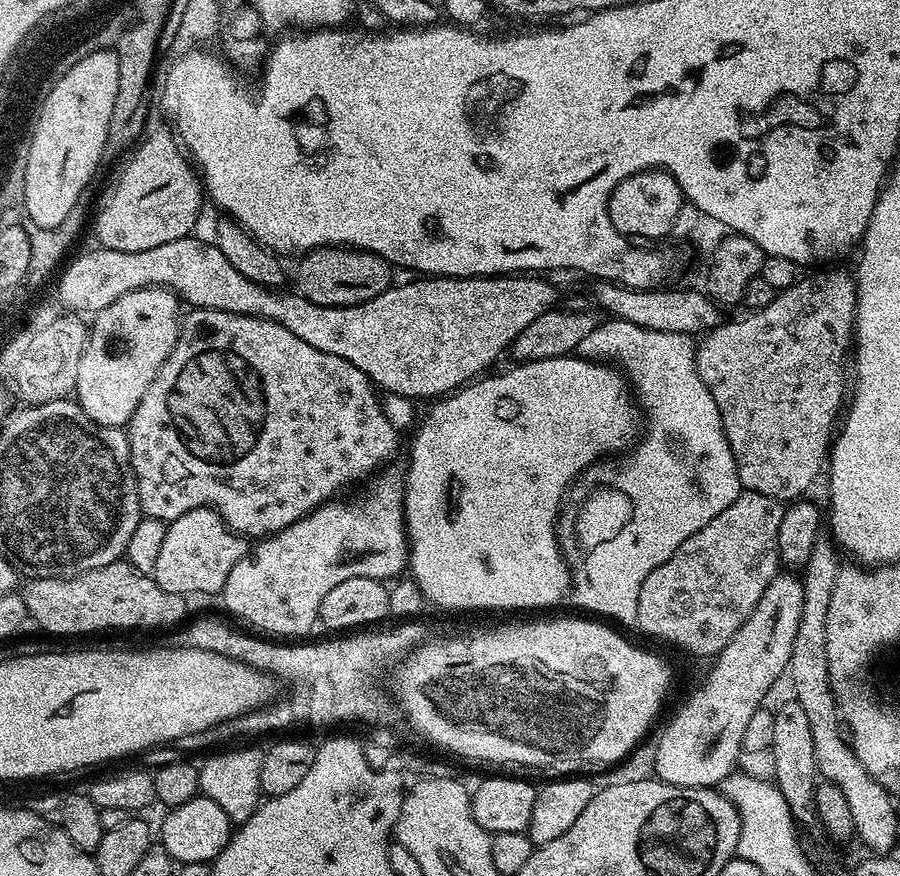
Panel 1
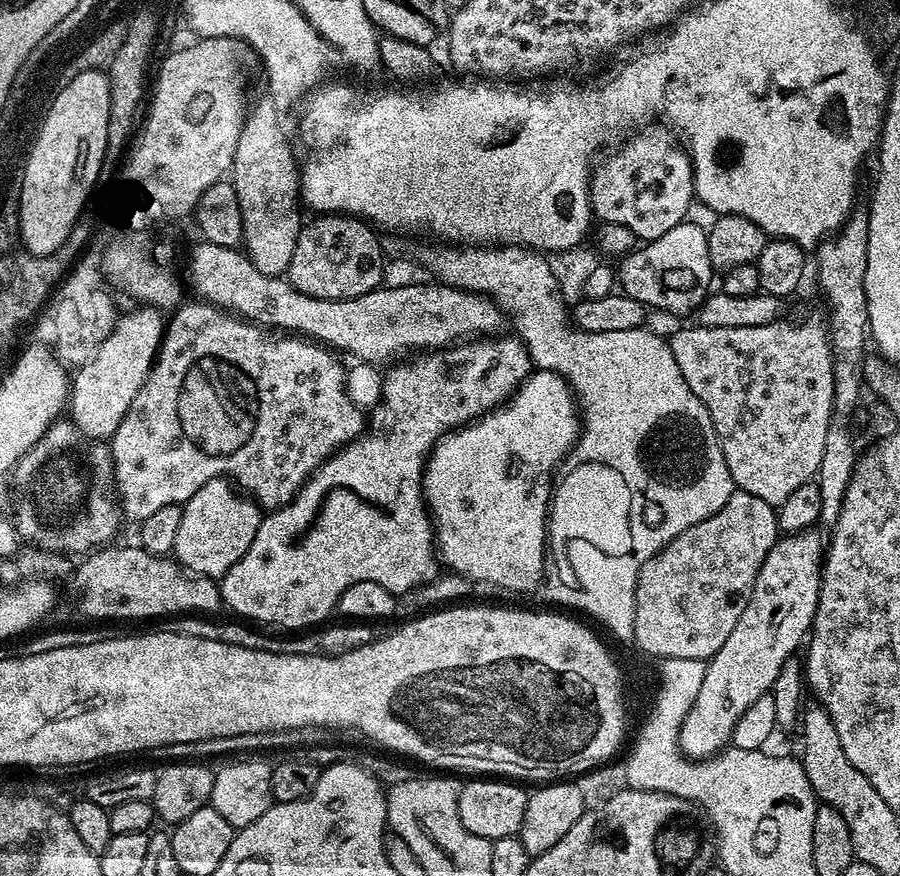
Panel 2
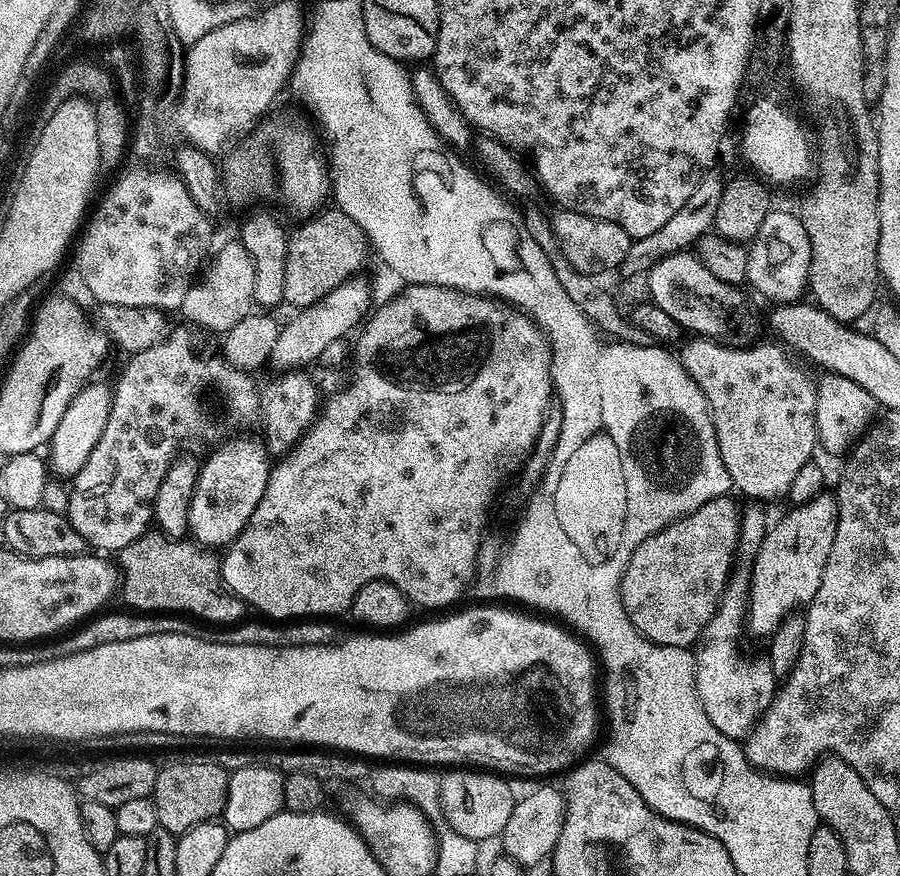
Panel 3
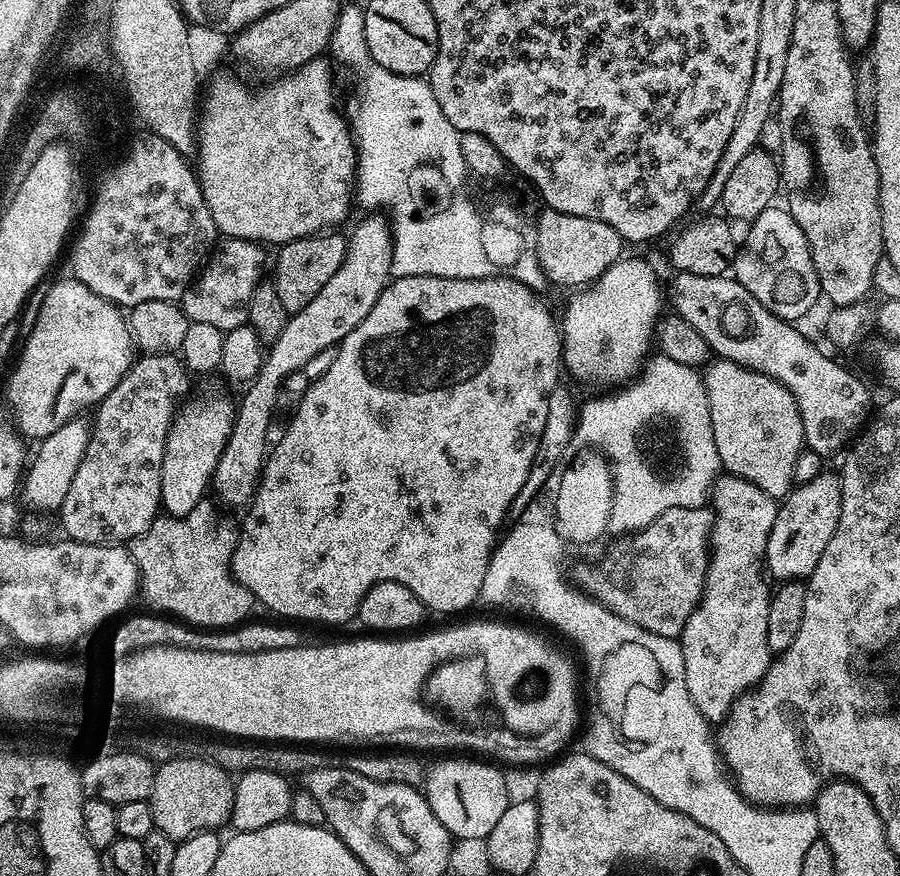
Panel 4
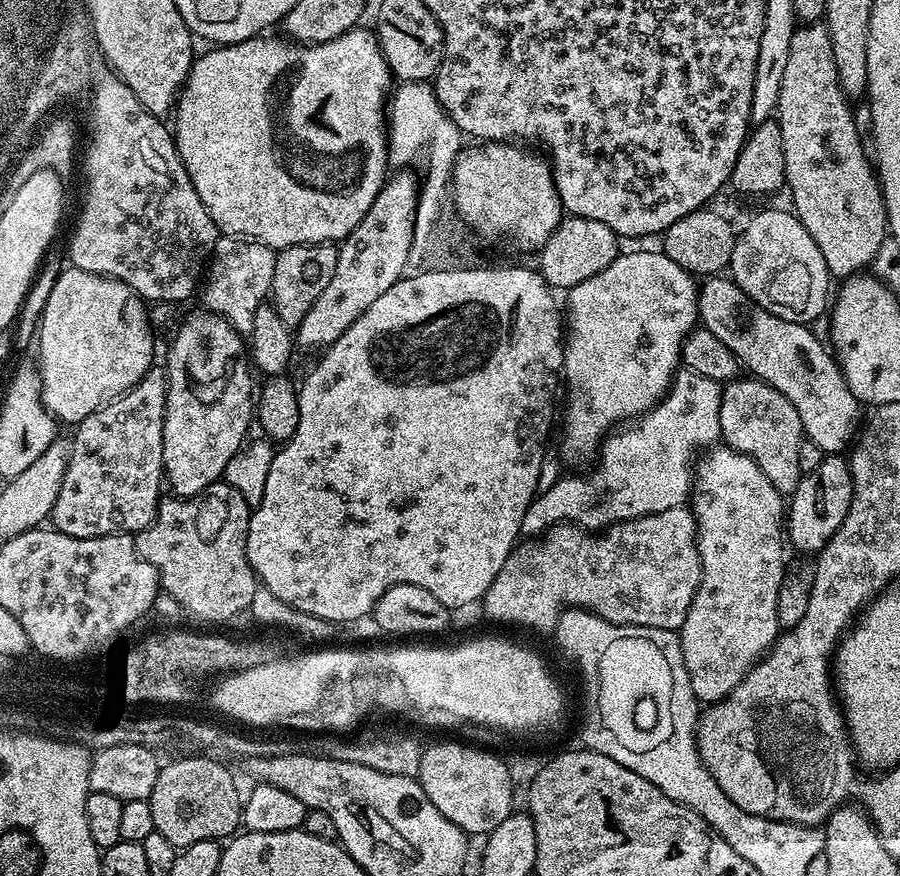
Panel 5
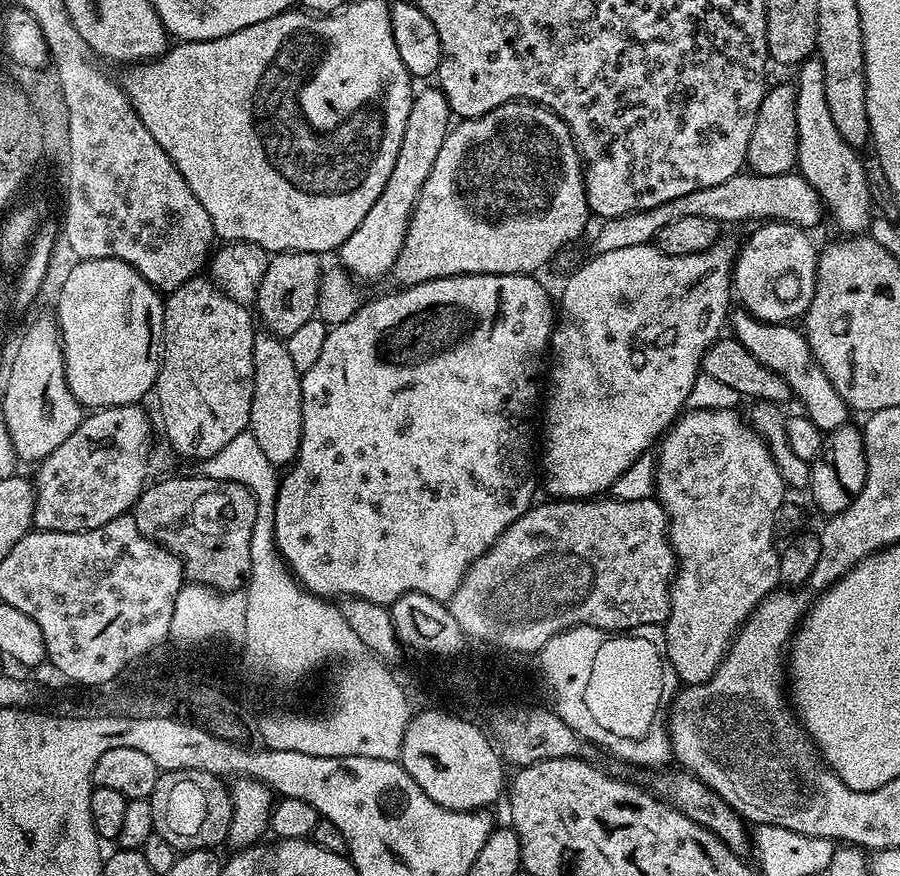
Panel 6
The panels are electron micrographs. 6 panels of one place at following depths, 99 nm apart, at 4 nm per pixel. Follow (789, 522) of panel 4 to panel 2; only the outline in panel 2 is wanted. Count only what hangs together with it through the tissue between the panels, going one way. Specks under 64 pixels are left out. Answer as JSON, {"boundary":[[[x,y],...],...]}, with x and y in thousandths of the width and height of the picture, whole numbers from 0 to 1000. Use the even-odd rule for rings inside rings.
{"boundary":[[[899,605],[868,611],[851,632],[833,687],[824,696],[820,715],[811,719],[811,728],[786,755],[784,774],[780,774],[776,793],[756,830],[756,857],[766,866],[787,866],[810,853],[820,820],[842,797],[857,791],[864,765],[869,765],[879,749],[886,748],[889,729],[891,735],[901,723],[918,634],[917,618],[911,618],[909,608]]]}

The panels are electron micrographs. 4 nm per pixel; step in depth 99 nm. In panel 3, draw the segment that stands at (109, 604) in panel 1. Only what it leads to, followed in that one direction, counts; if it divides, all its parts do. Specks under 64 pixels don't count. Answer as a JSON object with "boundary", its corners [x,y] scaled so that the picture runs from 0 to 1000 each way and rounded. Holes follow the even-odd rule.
{"boundary":[[[169,605],[156,612],[131,632],[131,653],[136,659],[136,680],[143,695],[156,701],[208,701],[219,709],[232,708],[236,715],[257,715],[272,707],[273,691],[258,679],[244,658],[244,639],[234,629],[213,619],[188,616]]]}

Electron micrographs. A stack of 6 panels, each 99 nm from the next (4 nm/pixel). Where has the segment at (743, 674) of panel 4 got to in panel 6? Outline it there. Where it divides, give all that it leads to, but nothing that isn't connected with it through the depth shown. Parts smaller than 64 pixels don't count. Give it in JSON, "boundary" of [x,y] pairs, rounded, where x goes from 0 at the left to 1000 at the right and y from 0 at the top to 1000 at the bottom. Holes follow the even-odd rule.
{"boundary":[[[817,465],[812,466],[770,466],[761,469],[749,484],[738,494],[731,513],[733,517],[727,521],[727,566],[732,571],[742,588],[742,616],[747,620],[747,627],[751,630],[751,656],[747,659],[747,672],[744,674],[744,696],[742,707],[736,713],[738,720],[738,735],[736,731],[736,744],[741,757],[751,766],[751,772],[761,782],[779,781],[784,779],[798,765],[798,760],[804,753],[804,748],[813,739],[813,732],[818,729],[822,716],[831,709],[831,702],[838,697],[856,677],[863,675],[867,667],[867,632],[864,620],[862,621],[862,584],[870,581],[873,574],[873,554],[869,541],[864,541],[864,534],[860,527],[856,514],[849,507],[849,502],[826,474],[818,471]]]}

